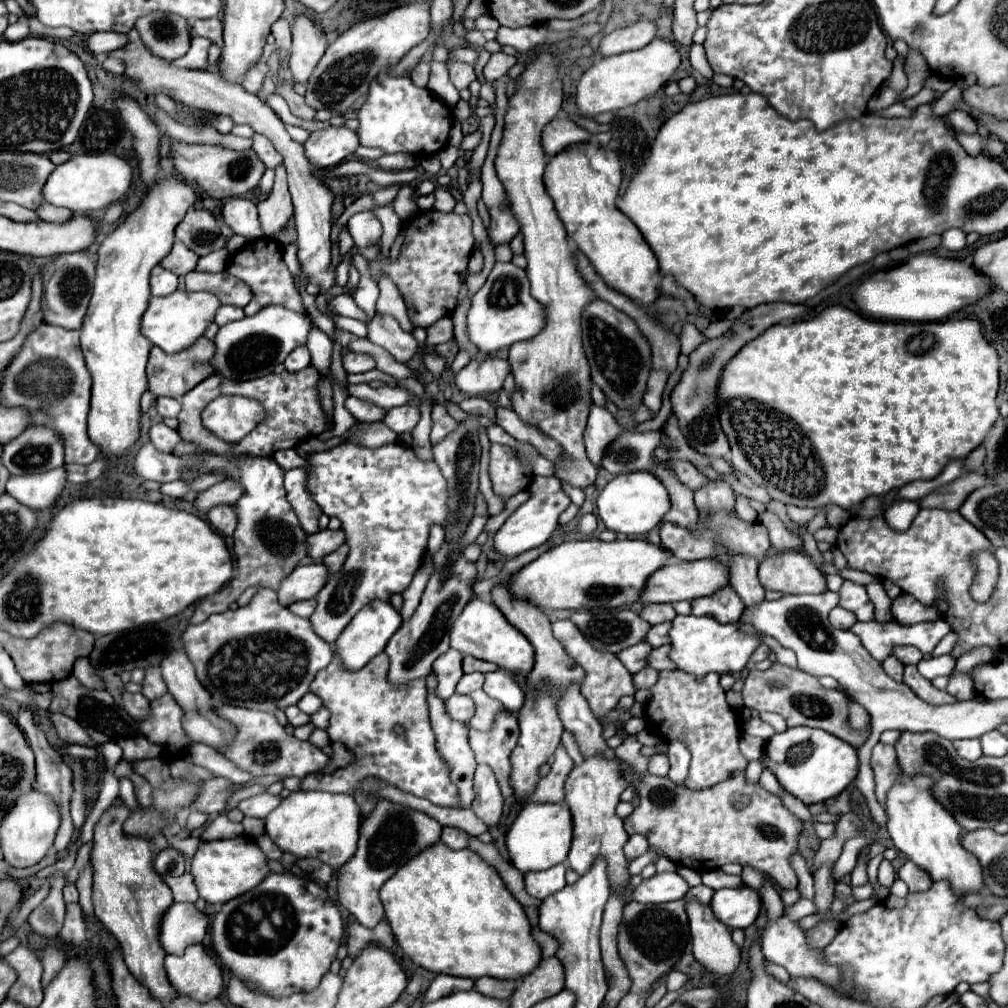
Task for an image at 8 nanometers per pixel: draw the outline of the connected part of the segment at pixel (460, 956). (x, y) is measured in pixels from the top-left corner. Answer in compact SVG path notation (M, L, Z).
M442 841L426 847L420 855L412 857L402 869L398 869L382 887L380 887L380 901L384 905L384 911L386 911L386 919L392 927L392 933L400 945L400 949L420 967L428 969L428 971L434 971L434 973L446 973L446 975L456 975L456 977L472 977L472 979L478 979L478 977L496 977L496 979L520 979L524 975L528 975L530 971L534 971L534 967L540 963L542 955L540 955L540 947L538 943L532 939L530 935L530 923L528 923L528 917L524 913L524 907L514 899L514 895L508 891L506 883L502 881L500 873L488 863L484 861L476 851L472 849L460 849L460 851L452 851L450 847L446 847Z

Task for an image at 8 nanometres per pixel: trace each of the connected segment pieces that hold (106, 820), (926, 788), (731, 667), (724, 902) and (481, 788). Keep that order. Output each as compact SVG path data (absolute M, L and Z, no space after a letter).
M120 803L120 805L112 805L108 807L100 821L94 827L94 847L90 851L90 863L92 863L92 903L94 903L94 915L102 921L102 925L118 939L124 961L130 969L130 973L150 989L150 993L160 999L160 1001L168 1001L172 999L176 993L172 993L172 985L168 985L168 979L164 977L164 957L166 953L160 949L160 943L156 941L158 937L158 925L160 925L160 917L166 913L168 905L174 903L172 899L172 891L166 885L166 881L154 871L154 855L150 849L150 841L144 837L130 837L124 833L122 825L124 821L132 815L132 811Z
M900 773L894 781L892 789L886 795L886 819L888 819L888 833L896 845L908 859L912 859L916 865L922 865L934 881L950 881L954 893L958 895L970 895L970 893L982 893L984 881L982 881L982 869L978 859L966 851L960 843L964 829L948 809L932 795L934 781L926 775L906 775Z
M676 615L670 629L670 653L668 657L676 663L676 667L684 673L694 675L696 679L704 679L708 673L738 673L746 667L752 651L760 645L754 637L740 633L734 623L718 623L714 617L696 617L696 615Z
M740 885L732 889L718 889L712 897L714 915L728 929L750 927L760 913L760 893L756 889Z
M478 765L474 775L474 801L470 809L482 819L488 827L496 825L502 817L504 797L500 793L500 785L488 765Z

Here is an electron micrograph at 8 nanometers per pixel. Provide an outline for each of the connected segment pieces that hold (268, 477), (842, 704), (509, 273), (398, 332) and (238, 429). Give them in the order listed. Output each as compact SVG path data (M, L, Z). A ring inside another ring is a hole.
M180 441L174 447L176 457L200 457L200 469L188 471L182 475L184 483L194 481L200 475L222 473L226 479L232 479L242 485L244 493L236 501L234 511L238 517L238 527L234 531L234 547L232 553L236 557L236 573L234 577L218 589L214 595L196 603L196 609L190 617L190 623L202 623L212 613L226 611L230 603L234 603L248 587L270 587L274 591L280 589L282 579L286 579L306 553L306 531L302 529L292 505L286 499L284 489L284 469L274 461L274 457L220 457L200 449L198 443Z
M774 663L766 671L750 671L750 675L746 677L744 689L742 689L742 697L744 697L744 705L748 709L780 713L786 719L788 727L806 725L806 727L824 729L824 731L836 735L838 739L850 743L856 749L862 747L870 735L870 727L864 731L856 731L850 727L850 723L848 723L850 701L844 691L826 689L818 683L818 679L814 675L794 669L794 667L788 667L788 665L782 665L782 663Z
M496 263L486 283L472 295L470 309L466 313L466 333L472 345L482 353L496 353L508 349L518 341L532 339L544 327L544 309L530 295L530 283L526 271L514 263Z
M376 315L370 321L368 339L390 351L398 363L408 363L418 353L418 341L390 315Z
M220 397L206 407L202 425L218 439L236 445L262 421L262 405L248 397Z

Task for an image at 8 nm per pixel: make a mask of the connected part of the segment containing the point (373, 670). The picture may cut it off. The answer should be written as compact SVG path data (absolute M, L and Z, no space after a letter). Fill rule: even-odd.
M380 653L372 661L368 661L362 669L348 671L348 669L344 669L340 657L334 655L332 663L316 675L316 679L310 685L310 691L316 693L332 713L326 733L330 737L334 753L332 753L332 757L330 757L330 761L326 763L324 769L320 769L316 773L310 773L302 779L300 789L344 793L344 795L354 797L358 807L360 807L362 821L376 809L376 803L378 803L376 793L364 793L360 789L362 781L366 781L368 777L374 777L374 779L378 779L386 785L394 785L400 791L412 793L416 797L424 797L434 805L456 809L456 807L460 807L460 797L458 797L456 785L450 779L450 769L448 769L446 761L442 759L442 755L436 749L436 737L434 737L434 731L432 731L430 719L428 719L424 679L414 679L414 681L408 681L406 685L392 685L388 681L388 665L390 665L388 655ZM396 725L400 725L404 731L394 733Z

